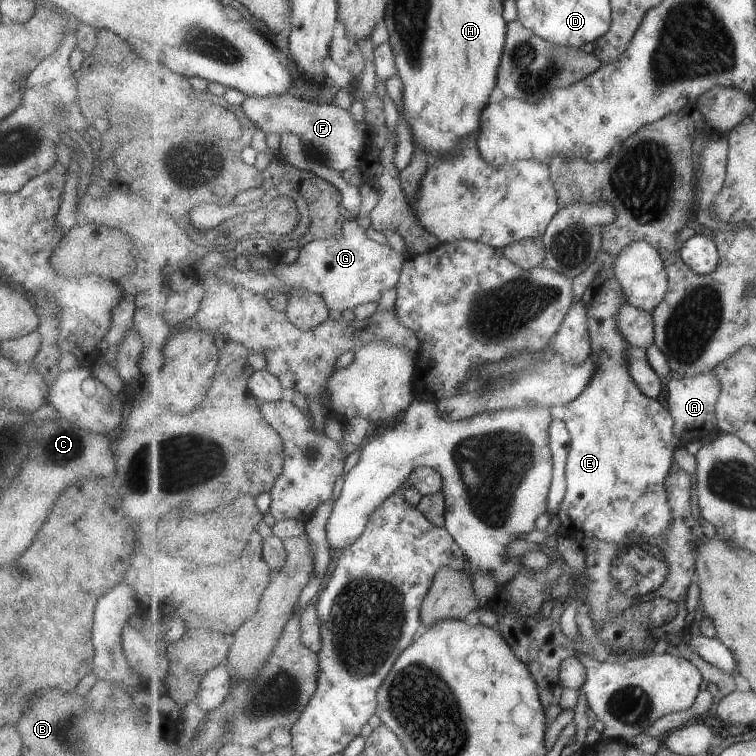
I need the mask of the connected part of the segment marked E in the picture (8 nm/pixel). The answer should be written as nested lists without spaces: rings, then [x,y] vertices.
[[[603,262],[597,276],[584,291],[582,299],[587,306],[591,355],[597,360],[599,370],[591,378],[591,384],[583,390],[583,394],[564,406],[563,419],[571,431],[572,442],[566,466],[567,494],[556,514],[560,521],[559,533],[565,537],[576,537],[581,543],[586,538],[599,538],[615,542],[621,547],[633,546],[649,538],[661,538],[673,526],[665,478],[673,468],[673,456],[678,448],[679,437],[671,411],[659,400],[645,396],[629,372],[625,350],[632,346],[623,338],[617,326],[619,310],[628,301],[615,274],[615,262]]]

